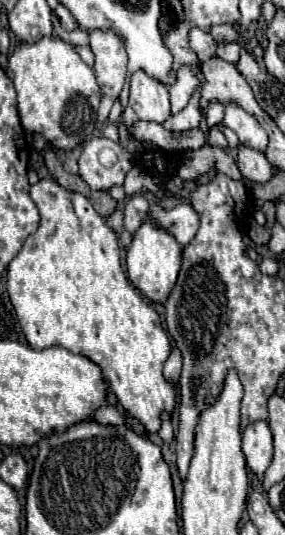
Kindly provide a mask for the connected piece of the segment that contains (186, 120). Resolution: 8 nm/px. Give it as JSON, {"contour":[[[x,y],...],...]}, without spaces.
{"contour":[[[198,72],[196,76],[198,76],[200,84],[198,84],[198,88],[194,90],[188,106],[186,106],[182,112],[170,116],[170,118],[162,124],[166,130],[184,132],[184,130],[192,130],[192,128],[198,128],[198,126],[200,126],[200,120],[202,120],[202,114],[200,114],[200,92],[202,92],[202,86],[204,86],[204,74]]]}

